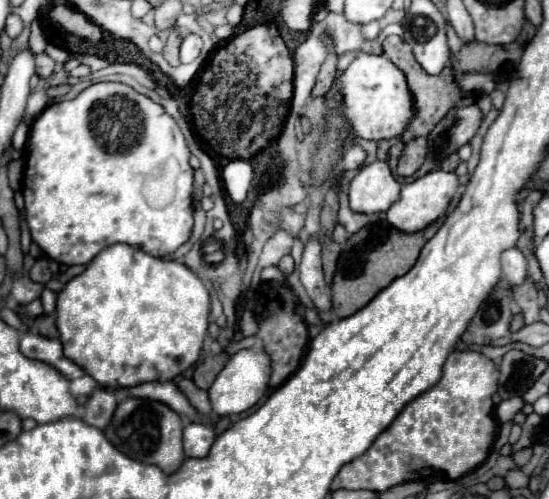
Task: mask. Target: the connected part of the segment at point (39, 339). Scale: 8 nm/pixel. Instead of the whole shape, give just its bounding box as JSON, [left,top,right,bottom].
[20,331,84,381]

